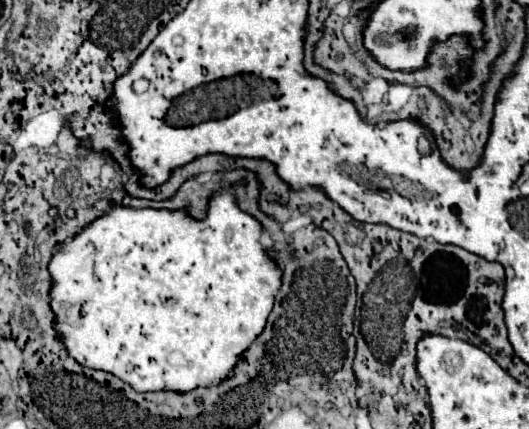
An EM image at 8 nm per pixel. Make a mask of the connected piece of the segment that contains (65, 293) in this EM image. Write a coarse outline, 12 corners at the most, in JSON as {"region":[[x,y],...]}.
{"region":[[236,190],[54,246],[54,330],[136,392],[228,380],[282,286]]}

